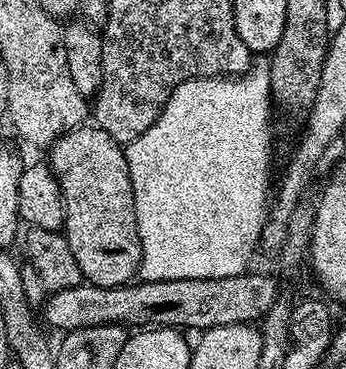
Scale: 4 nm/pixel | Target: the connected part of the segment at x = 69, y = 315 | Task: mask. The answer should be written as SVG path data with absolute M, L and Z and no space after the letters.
M248 271L221 279L140 280L138 283L119 285L116 289L102 289L84 283L72 289L51 293L43 303L41 314L58 331L97 325L178 327L183 331L204 331L229 324L259 323L280 297L281 293L273 278Z

